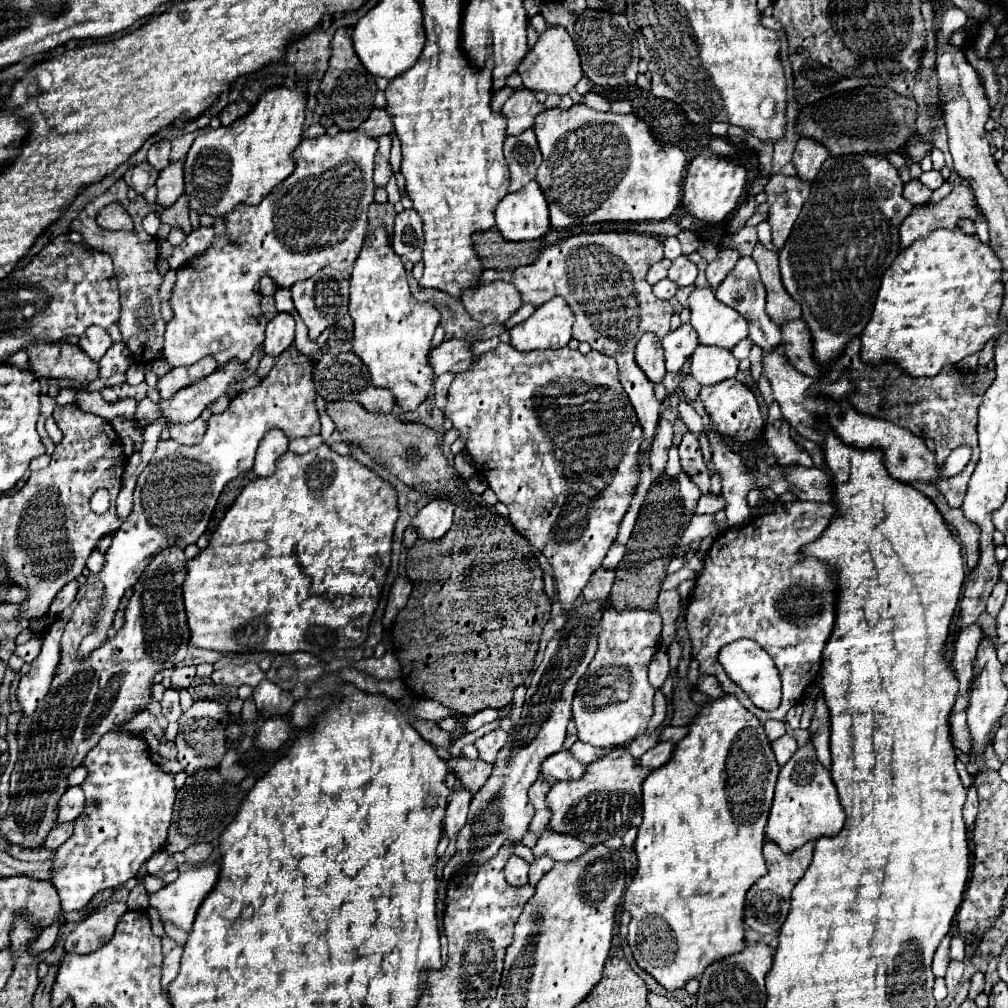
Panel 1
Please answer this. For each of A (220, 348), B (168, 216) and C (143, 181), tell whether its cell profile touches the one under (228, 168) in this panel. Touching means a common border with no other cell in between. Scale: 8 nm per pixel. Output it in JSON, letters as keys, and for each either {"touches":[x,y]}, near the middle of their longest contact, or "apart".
{"A":{"touches":[274,187]},"B":{"touches":[188,201]},"C":"apart"}

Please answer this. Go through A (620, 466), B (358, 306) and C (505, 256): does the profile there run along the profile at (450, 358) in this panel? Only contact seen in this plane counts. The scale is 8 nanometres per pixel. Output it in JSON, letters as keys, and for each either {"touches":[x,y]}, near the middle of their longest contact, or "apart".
{"A":{"touches":[469,368]},"B":{"touches":[430,363]},"C":"apart"}

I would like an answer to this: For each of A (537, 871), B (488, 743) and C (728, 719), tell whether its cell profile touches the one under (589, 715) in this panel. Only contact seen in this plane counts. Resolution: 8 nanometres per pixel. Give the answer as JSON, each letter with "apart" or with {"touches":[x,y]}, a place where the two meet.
{"A":"apart","B":"apart","C":"apart"}

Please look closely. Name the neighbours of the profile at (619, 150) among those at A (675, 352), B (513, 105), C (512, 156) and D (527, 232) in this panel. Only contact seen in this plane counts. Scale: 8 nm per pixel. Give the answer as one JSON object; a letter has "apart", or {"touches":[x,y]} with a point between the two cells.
{"A":"apart","B":{"touches":[536,116]},"C":{"touches":[540,152]},"D":{"touches":[546,201]}}

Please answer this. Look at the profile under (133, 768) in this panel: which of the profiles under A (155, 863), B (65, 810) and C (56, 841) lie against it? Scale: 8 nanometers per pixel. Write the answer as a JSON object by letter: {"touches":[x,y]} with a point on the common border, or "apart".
{"A":{"touches":[152,855]},"B":{"touches":[84,803]},"C":{"touches":[68,839]}}

